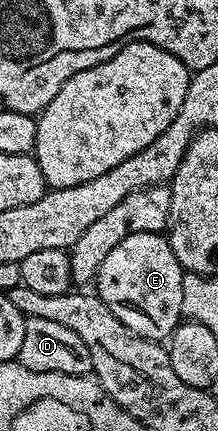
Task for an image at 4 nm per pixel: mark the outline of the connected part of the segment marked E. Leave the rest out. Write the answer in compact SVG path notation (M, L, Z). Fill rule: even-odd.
M130 232L121 238L119 242L107 254L101 262L93 281L94 291L133 330L137 335L147 340L166 341L171 331L181 323L183 311L183 278L185 269L181 262L177 262L177 254L169 246L166 235L158 232Z

